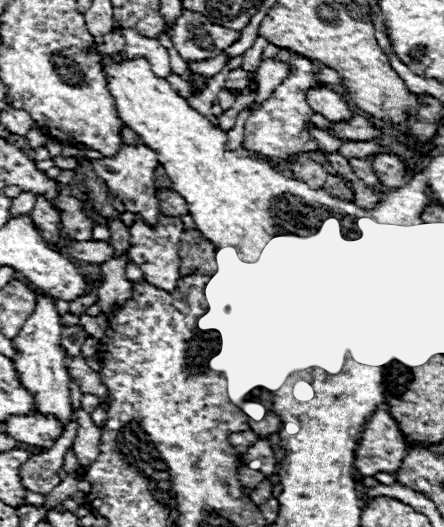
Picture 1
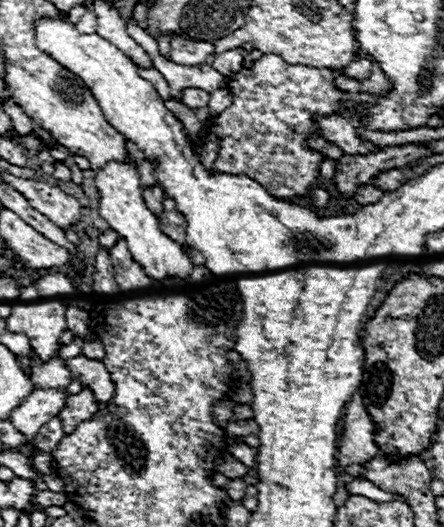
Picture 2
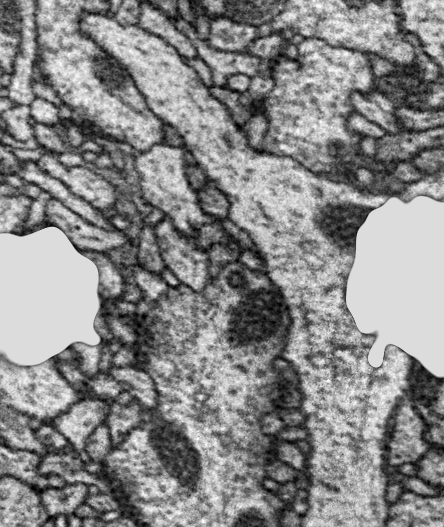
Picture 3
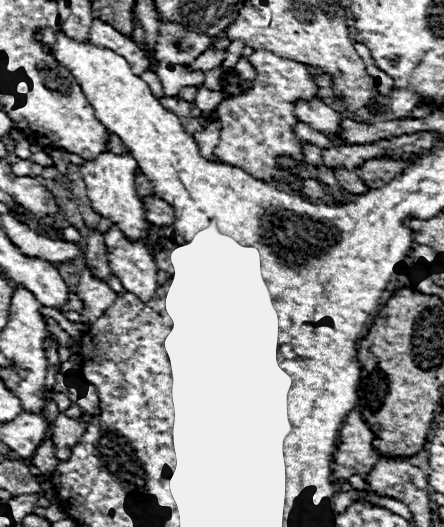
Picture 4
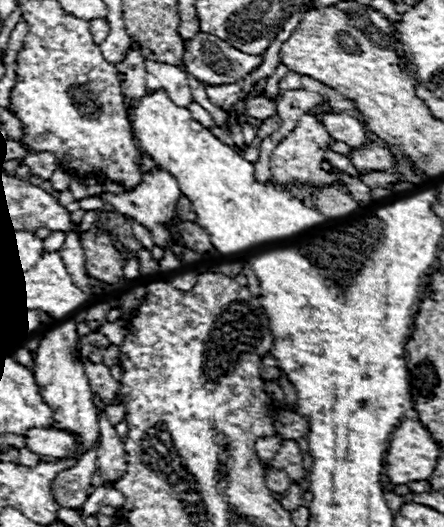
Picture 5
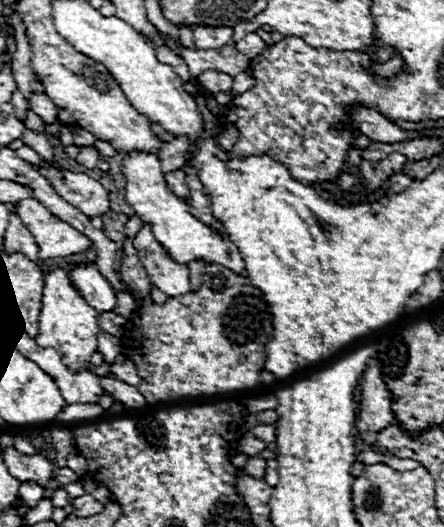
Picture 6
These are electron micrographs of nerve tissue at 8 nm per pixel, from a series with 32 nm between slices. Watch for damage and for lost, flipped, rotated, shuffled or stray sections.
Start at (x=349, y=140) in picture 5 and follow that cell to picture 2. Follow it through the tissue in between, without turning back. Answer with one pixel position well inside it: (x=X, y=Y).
(x=336, y=129)

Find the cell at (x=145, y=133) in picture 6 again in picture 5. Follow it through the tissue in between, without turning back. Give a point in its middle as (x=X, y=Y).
(x=69, y=99)

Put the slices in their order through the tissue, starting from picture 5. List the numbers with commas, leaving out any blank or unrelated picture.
5, 1, 4, 3, 2, 6

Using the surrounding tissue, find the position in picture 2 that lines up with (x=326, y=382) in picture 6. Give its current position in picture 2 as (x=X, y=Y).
(x=308, y=412)

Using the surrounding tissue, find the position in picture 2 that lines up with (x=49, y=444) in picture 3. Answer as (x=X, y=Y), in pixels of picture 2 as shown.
(x=0, y=438)

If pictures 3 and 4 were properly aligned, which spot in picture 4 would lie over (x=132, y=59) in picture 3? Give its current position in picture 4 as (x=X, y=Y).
(x=81, y=70)

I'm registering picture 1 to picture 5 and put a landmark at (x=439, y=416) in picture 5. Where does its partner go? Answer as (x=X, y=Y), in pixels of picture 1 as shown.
(x=412, y=410)

